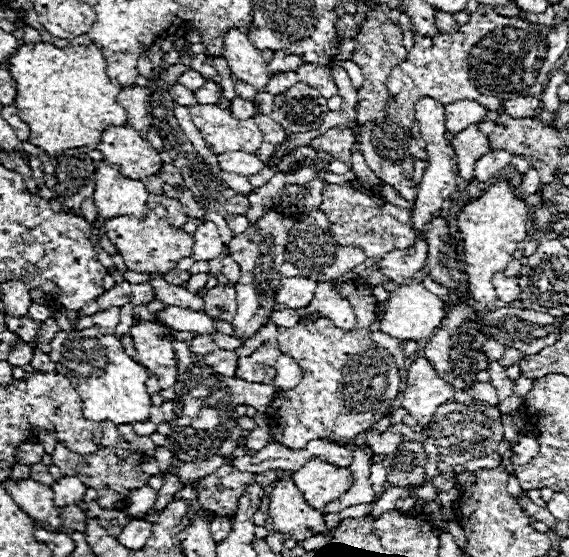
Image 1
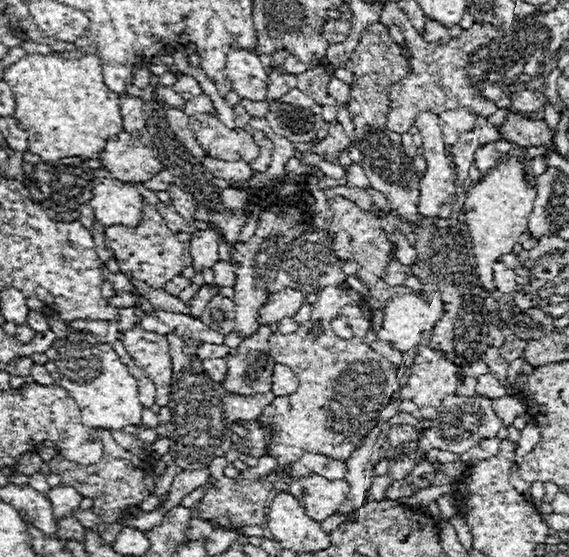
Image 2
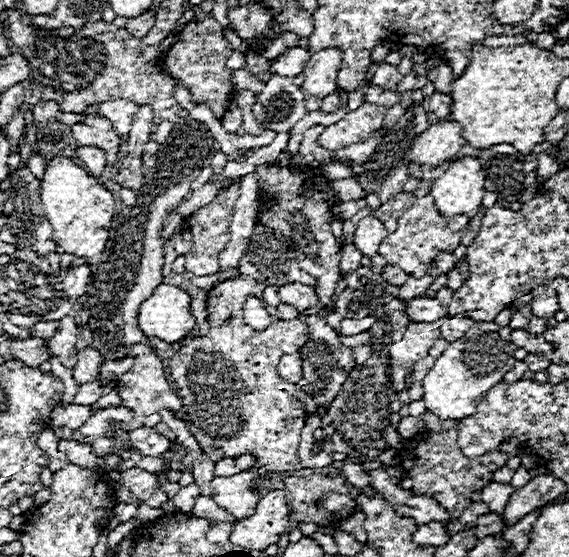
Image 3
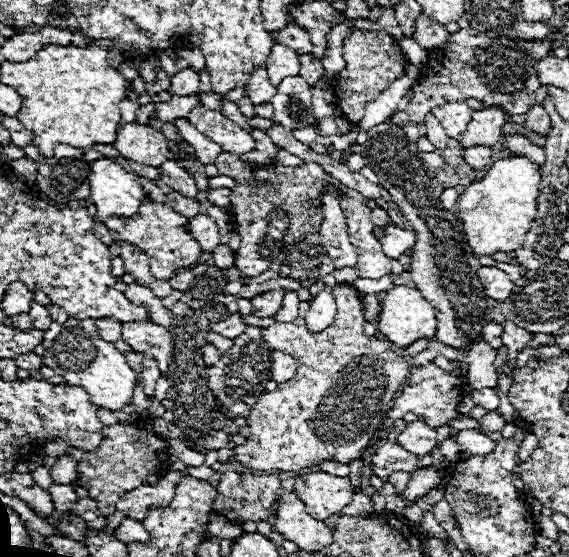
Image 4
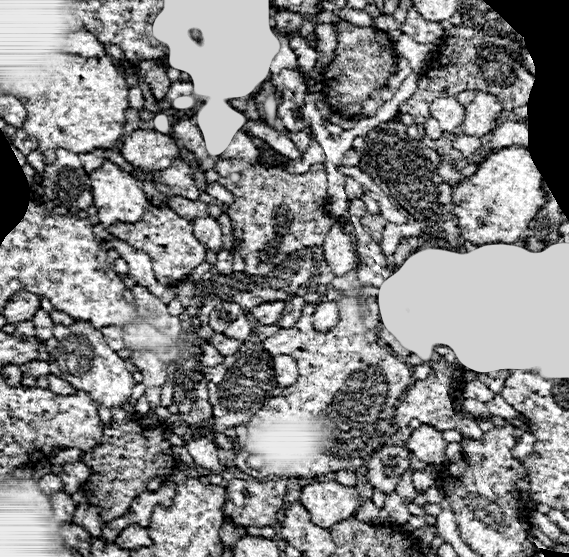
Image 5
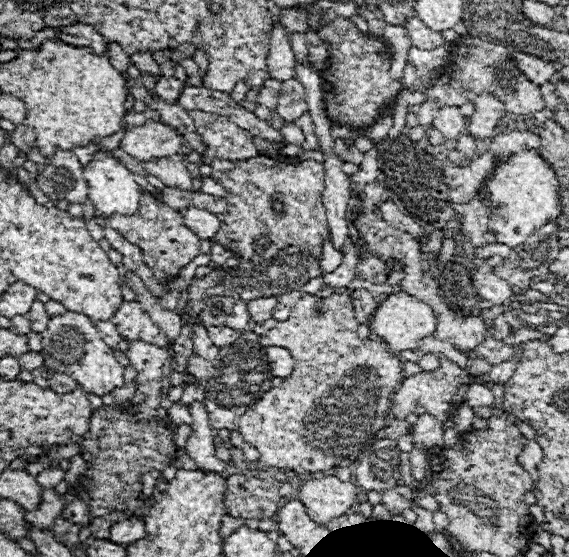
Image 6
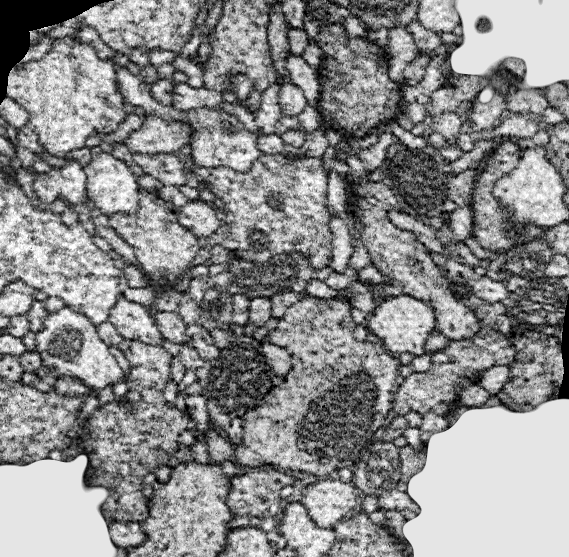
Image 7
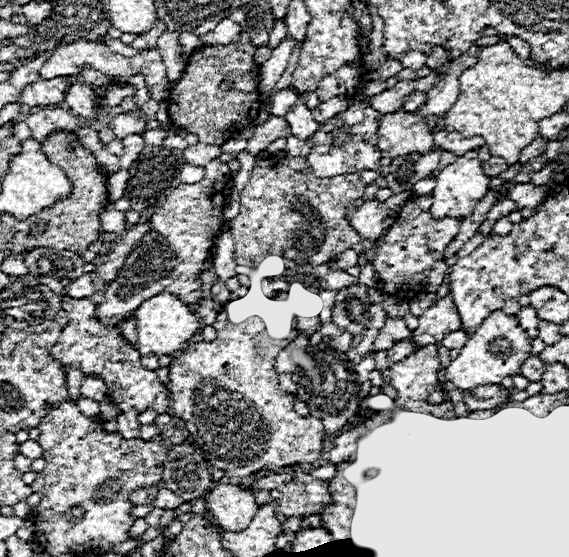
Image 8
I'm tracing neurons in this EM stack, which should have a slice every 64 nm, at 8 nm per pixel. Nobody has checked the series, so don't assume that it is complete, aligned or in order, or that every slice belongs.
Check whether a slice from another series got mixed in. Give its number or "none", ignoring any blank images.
none

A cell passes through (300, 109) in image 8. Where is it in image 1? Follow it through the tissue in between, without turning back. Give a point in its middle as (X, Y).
(247, 64)

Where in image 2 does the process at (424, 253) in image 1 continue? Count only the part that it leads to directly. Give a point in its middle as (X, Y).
(396, 275)

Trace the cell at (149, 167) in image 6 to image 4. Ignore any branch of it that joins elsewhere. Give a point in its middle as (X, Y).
(174, 174)

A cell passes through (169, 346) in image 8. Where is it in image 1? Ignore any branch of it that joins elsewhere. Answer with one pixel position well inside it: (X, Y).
(412, 313)

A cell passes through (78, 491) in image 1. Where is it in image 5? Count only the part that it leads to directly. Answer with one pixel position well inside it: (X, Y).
(64, 507)

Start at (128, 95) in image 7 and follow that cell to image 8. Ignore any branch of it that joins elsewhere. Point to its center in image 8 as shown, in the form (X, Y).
(444, 92)

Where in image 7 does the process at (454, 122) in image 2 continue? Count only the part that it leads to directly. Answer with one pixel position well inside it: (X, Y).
(450, 124)

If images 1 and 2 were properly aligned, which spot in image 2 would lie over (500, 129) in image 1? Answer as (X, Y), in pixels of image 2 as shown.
(502, 120)

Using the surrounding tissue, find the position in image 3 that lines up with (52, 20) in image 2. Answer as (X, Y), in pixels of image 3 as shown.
(521, 9)

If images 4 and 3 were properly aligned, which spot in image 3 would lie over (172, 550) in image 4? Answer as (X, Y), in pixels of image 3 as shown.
(389, 552)

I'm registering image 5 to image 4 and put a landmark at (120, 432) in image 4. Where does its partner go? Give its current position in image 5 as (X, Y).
(124, 439)

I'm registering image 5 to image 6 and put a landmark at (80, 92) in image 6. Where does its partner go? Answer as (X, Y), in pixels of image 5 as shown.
(84, 99)

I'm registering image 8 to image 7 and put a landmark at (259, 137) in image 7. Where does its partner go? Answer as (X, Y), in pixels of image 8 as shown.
(311, 139)

